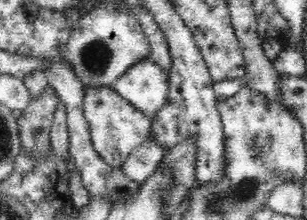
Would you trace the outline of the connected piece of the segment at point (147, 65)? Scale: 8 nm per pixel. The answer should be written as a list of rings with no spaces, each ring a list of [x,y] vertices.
[[[148,58],[138,60],[112,85],[113,91],[152,120],[163,106],[169,90],[170,75]]]

